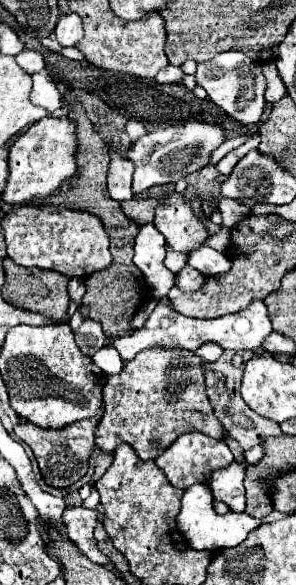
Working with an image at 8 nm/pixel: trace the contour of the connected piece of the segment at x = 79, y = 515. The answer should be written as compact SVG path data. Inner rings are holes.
M68 507L62 515L64 523L66 523L66 535L72 543L76 543L76 547L94 563L106 565L110 569L114 569L112 561L98 549L96 539L94 539L94 529L100 515L96 509L88 509L86 507Z

